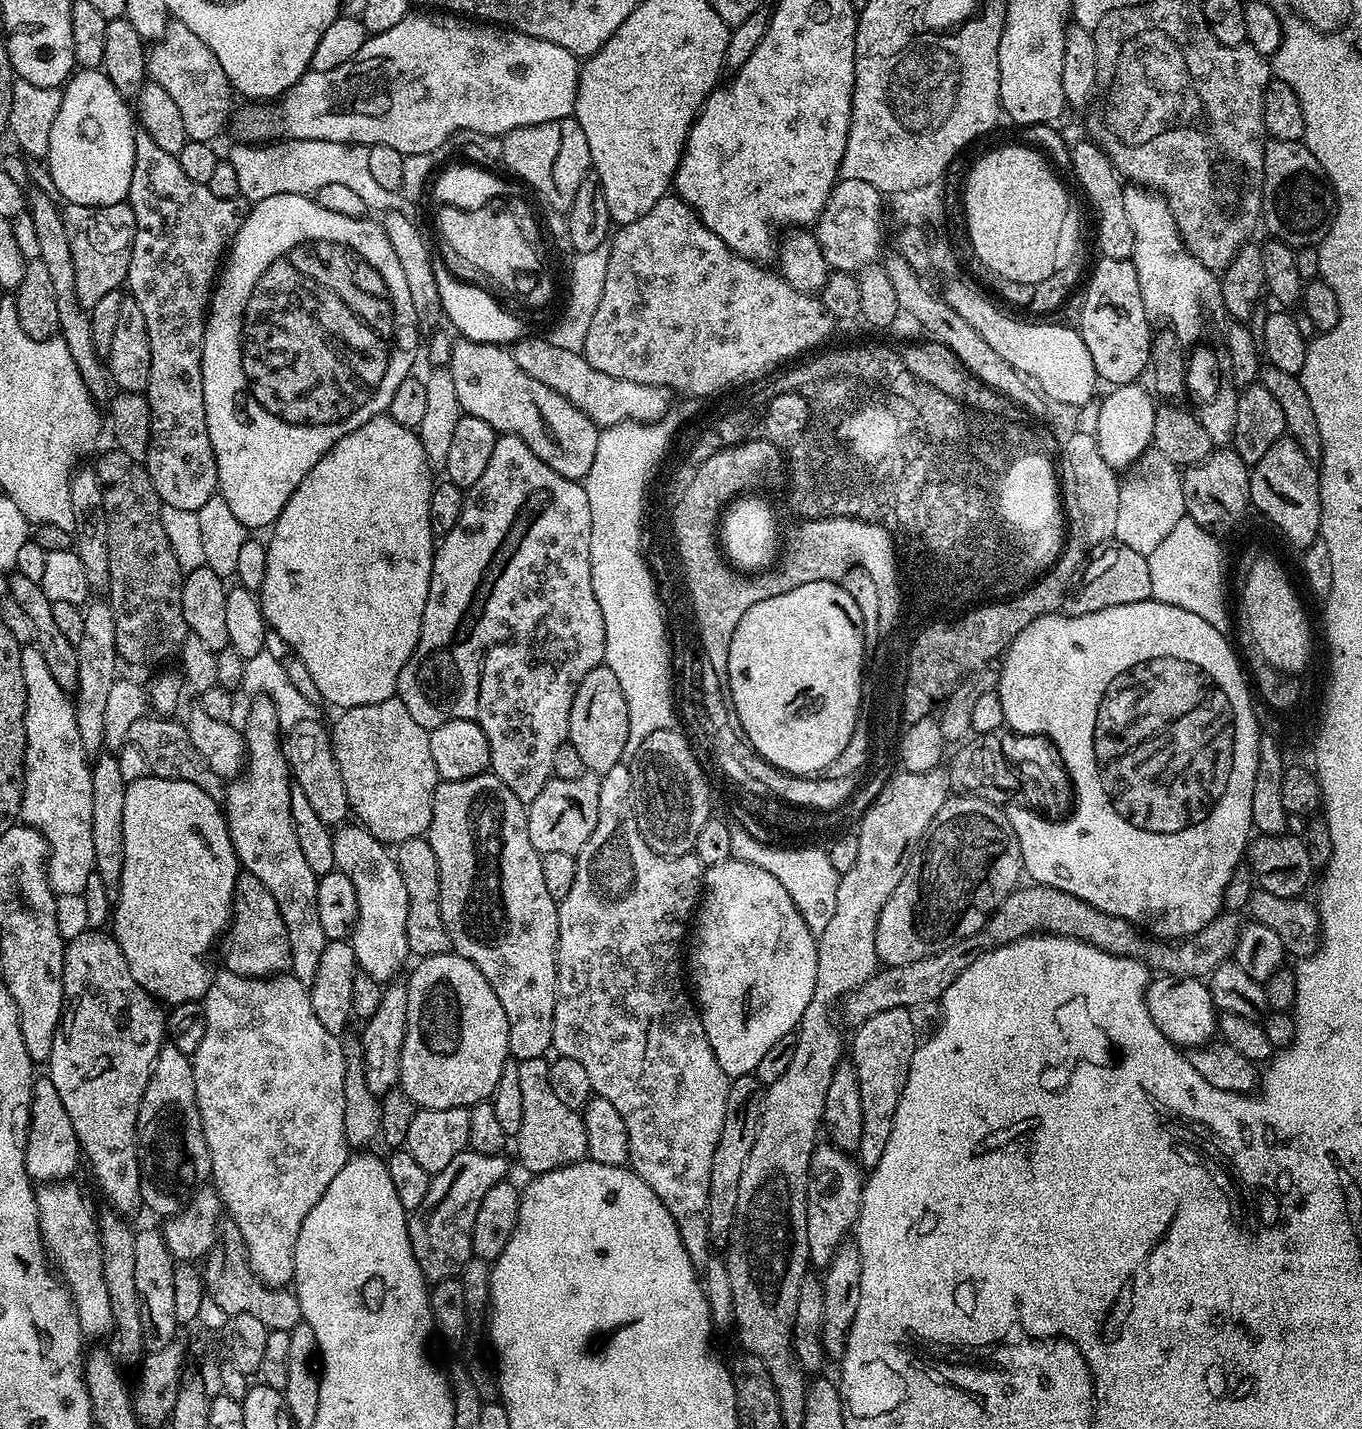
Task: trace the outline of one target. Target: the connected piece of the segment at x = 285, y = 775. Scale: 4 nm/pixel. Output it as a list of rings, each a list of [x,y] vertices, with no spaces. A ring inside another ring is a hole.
[[[256,698],[252,705],[248,708],[248,717],[242,725],[243,740],[245,742],[246,755],[246,771],[239,778],[233,779],[226,788],[226,815],[228,817],[228,833],[232,839],[232,845],[236,851],[236,856],[240,859],[241,869],[250,874],[254,874],[254,878],[258,878],[258,882],[262,882],[262,886],[266,886],[266,890],[270,890],[270,894],[274,894],[274,902],[278,902],[280,913],[282,914],[282,922],[286,922],[286,934],[290,934],[290,958],[292,966],[291,975],[301,980],[305,986],[311,985],[314,974],[318,970],[318,962],[322,959],[322,950],[328,945],[328,939],[322,934],[322,922],[318,919],[318,886],[316,885],[317,877],[314,870],[310,870],[309,864],[306,863],[305,856],[302,855],[302,849],[298,846],[298,834],[294,834],[294,818],[290,814],[290,794],[294,787],[294,781],[288,770],[288,759],[284,757],[282,747],[282,729],[274,706],[267,698]]]

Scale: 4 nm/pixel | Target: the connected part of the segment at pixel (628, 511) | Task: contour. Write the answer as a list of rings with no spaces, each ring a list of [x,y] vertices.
[[[627,420],[603,429],[598,438],[598,450],[594,450],[594,466],[582,483],[586,498],[590,498],[590,574],[594,582],[594,598],[602,606],[602,622],[606,622],[606,646],[604,664],[618,677],[622,694],[626,694],[626,706],[630,718],[628,739],[639,742],[654,730],[673,727],[678,716],[674,703],[674,668],[665,660],[664,643],[670,640],[666,626],[660,622],[660,608],[656,608],[656,596],[652,595],[652,580],[640,564],[640,552],[636,552],[636,523],[640,520],[640,494],[648,469],[660,456],[661,448],[667,444],[674,420],[659,422],[659,427],[639,428]]]

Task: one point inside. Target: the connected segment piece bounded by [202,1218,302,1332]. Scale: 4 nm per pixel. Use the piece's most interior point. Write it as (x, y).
(228, 1279)

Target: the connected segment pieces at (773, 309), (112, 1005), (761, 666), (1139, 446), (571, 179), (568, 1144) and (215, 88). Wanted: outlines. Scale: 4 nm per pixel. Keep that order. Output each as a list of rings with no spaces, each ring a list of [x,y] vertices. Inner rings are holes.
[[[669,194],[654,202],[654,206],[650,206],[650,210],[646,210],[646,214],[642,214],[634,222],[615,229],[608,249],[602,298],[594,318],[591,319],[582,354],[586,362],[594,366],[594,370],[602,370],[602,374],[610,374],[610,378],[622,378],[622,382],[636,382],[646,386],[651,383],[672,384],[672,387],[685,391],[711,392],[730,380],[747,379],[748,376],[756,375],[756,372],[776,368],[780,357],[797,355],[797,349],[807,348],[808,345],[816,343],[828,332],[829,323],[825,313],[824,305],[815,295],[794,290],[794,286],[786,283],[779,271],[772,269],[771,272],[763,263],[736,255],[730,250],[730,246],[726,246],[726,242],[722,242],[722,238],[718,238],[718,234],[714,234],[701,222],[698,214],[685,200],[675,194]]]
[[[89,930],[67,941],[64,949],[64,1012],[54,1034],[54,1050],[50,1050],[50,1058],[46,1061],[46,1076],[54,1082],[54,1090],[58,1090],[58,1098],[62,1098],[66,1114],[70,1114],[83,1159],[92,1167],[92,1176],[101,1194],[108,1199],[107,1207],[120,1214],[129,1214],[142,1204],[140,1150],[136,1143],[138,1110],[146,1082],[150,1082],[150,1074],[165,1043],[165,1009],[155,996],[134,982],[134,974],[130,974],[130,966],[115,935],[104,930]]]
[[[835,580],[822,582],[806,582],[806,586],[797,586],[794,590],[786,590],[782,594],[774,594],[774,598],[766,598],[746,614],[742,614],[742,622],[738,622],[738,630],[734,630],[734,638],[730,638],[732,652],[732,692],[736,692],[736,708],[740,708],[740,716],[744,716],[744,728],[752,732],[752,740],[760,744],[760,752],[764,756],[772,756],[776,764],[784,764],[784,768],[800,768],[800,772],[807,768],[820,768],[820,764],[828,764],[840,748],[846,748],[854,734],[855,722],[859,717],[861,688],[864,680],[864,634],[862,611],[859,604],[844,589],[843,585]]]
[[[1139,383],[1113,387],[1109,391],[1112,393],[1105,400],[1099,401],[1100,413],[1094,435],[1098,442],[1098,450],[1102,450],[1102,458],[1106,458],[1108,465],[1117,470],[1131,469],[1140,457],[1149,451],[1152,444],[1157,405],[1152,404],[1153,397],[1150,395],[1149,389],[1140,387]]]
[[[572,116],[554,122],[526,126],[518,130],[510,130],[502,138],[502,164],[513,172],[521,185],[533,188],[554,211],[567,213],[574,202],[574,194],[578,194],[578,186],[582,186],[582,178],[590,175],[592,159],[590,158],[590,142],[586,142],[586,134],[582,134],[582,126]]]
[[[543,1056],[526,1058],[518,1063],[518,1079],[522,1082],[522,1130],[514,1138],[516,1156],[528,1174],[549,1172],[577,1164],[588,1155],[584,1117],[577,1109],[565,1106],[550,1090],[549,1061]]]
[[[169,23],[166,34],[148,48],[148,76],[151,83],[162,86],[178,106],[189,140],[215,141],[215,136],[233,119],[234,89],[226,78],[226,70],[222,70],[218,58],[214,58],[214,50],[184,24]]]

